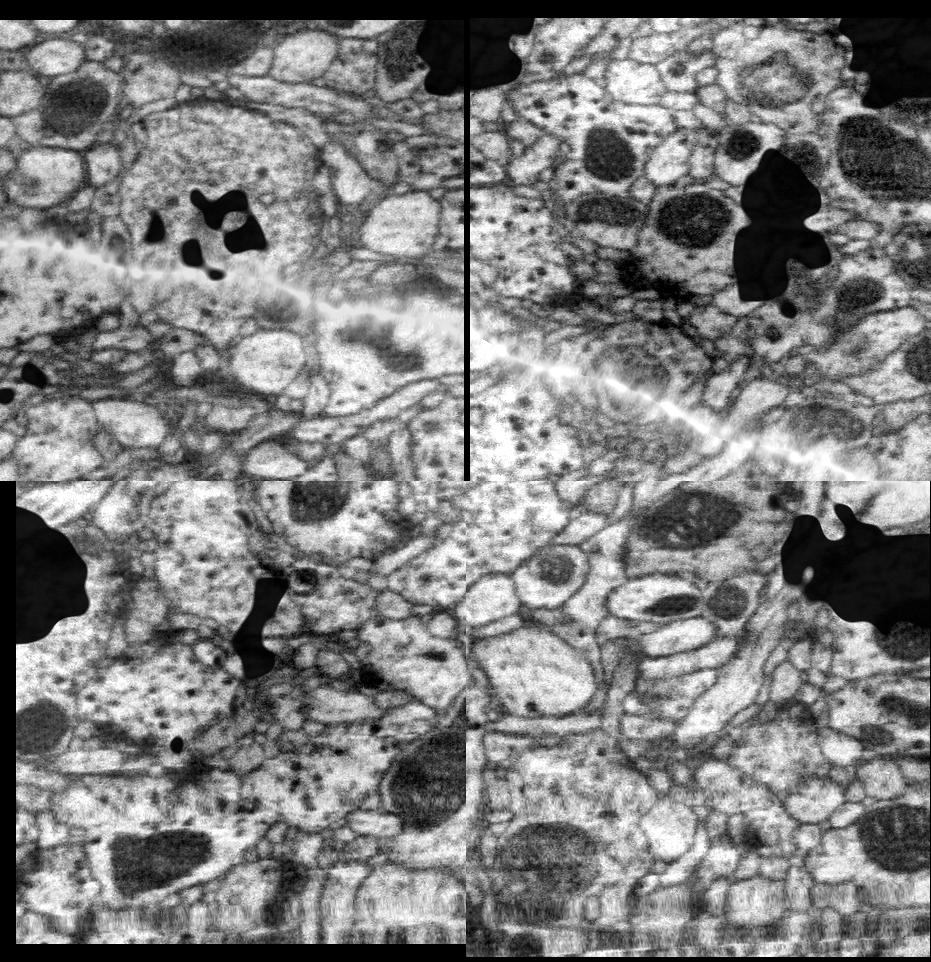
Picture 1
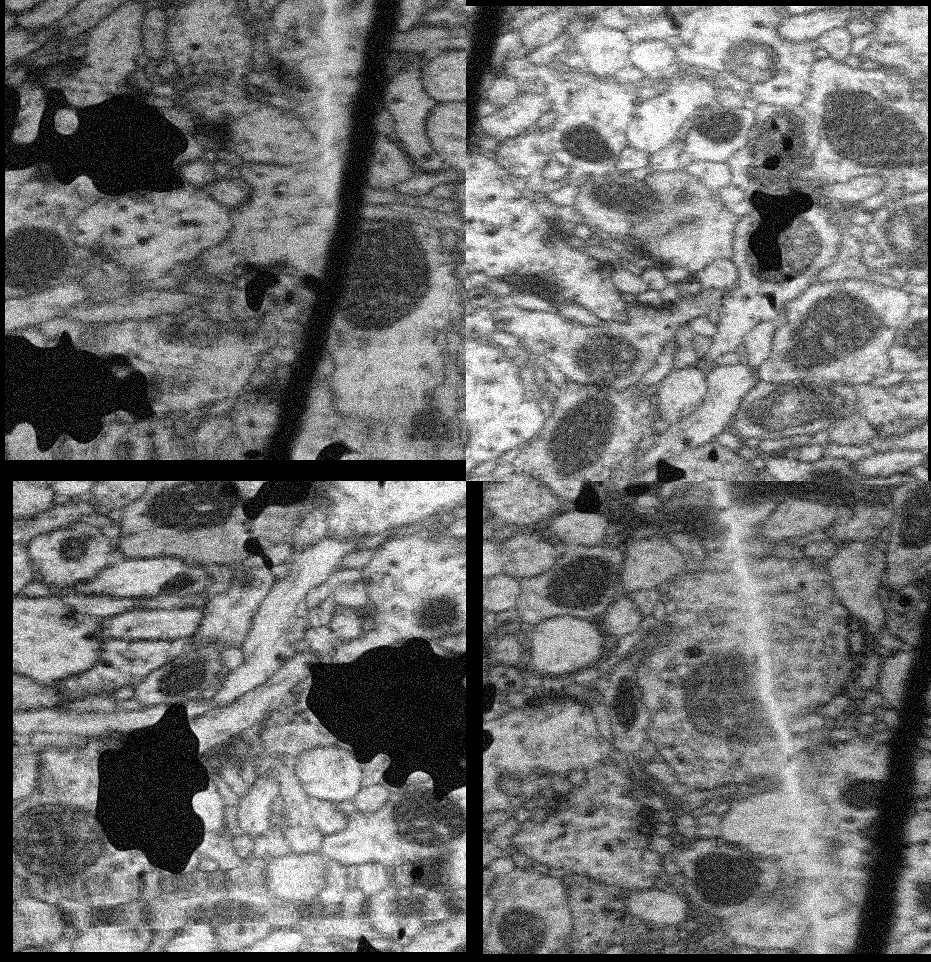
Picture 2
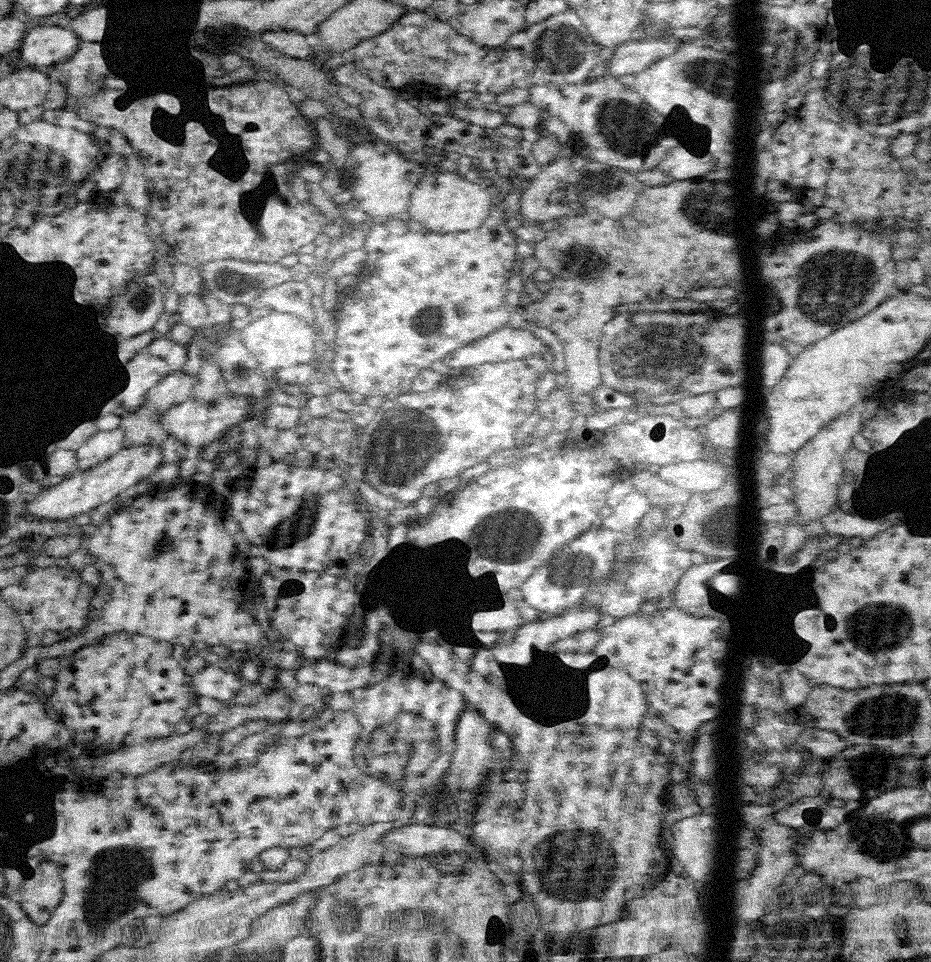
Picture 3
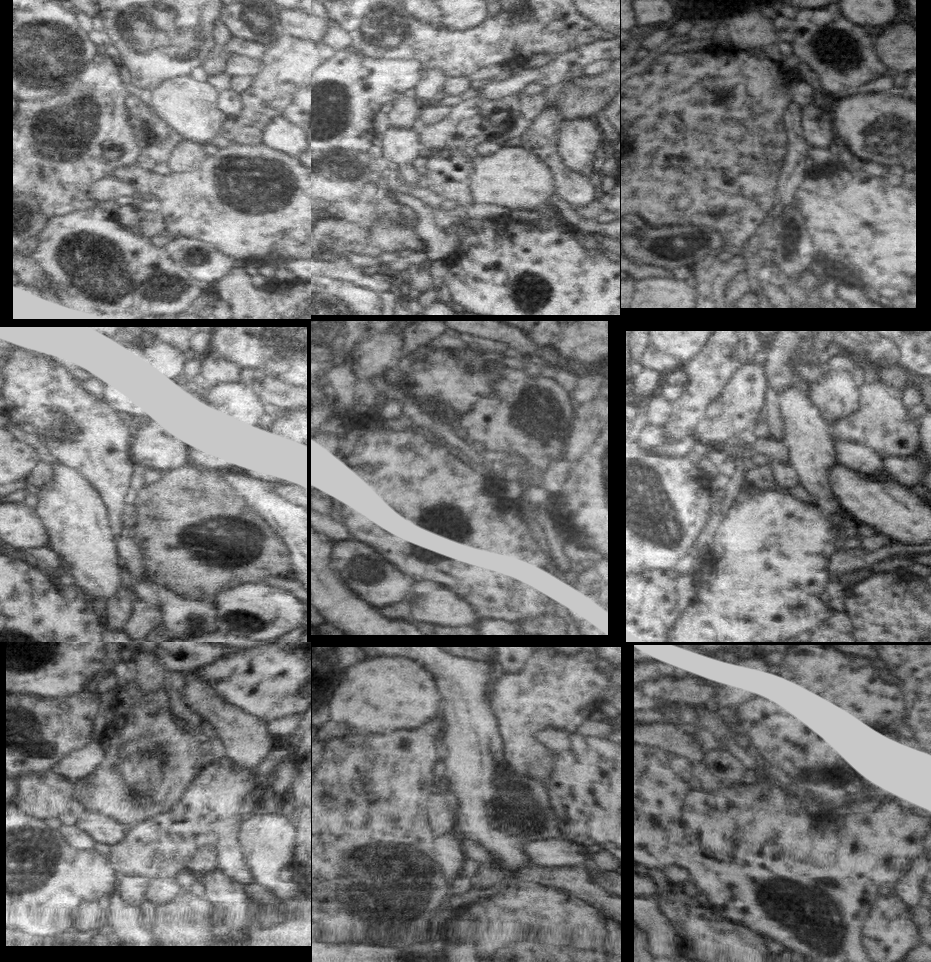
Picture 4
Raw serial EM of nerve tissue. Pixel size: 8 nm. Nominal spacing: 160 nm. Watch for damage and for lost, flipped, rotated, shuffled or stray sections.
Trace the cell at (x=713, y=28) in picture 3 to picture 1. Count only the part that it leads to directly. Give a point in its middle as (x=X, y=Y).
(x=680, y=72)

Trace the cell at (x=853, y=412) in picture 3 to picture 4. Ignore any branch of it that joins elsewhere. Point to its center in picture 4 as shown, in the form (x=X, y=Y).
(x=78, y=530)

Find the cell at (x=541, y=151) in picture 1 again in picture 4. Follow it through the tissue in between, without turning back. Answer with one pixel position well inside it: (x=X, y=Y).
(x=399, y=147)

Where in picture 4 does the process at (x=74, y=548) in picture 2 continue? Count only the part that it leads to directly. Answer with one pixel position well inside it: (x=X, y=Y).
(x=378, y=583)

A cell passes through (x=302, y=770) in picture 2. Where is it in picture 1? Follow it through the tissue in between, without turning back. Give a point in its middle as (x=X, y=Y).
(x=814, y=803)

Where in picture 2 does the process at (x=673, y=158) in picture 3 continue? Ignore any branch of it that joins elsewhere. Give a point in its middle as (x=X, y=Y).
(x=655, y=122)

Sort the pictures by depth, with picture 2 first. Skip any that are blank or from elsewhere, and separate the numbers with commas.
2, 1, 4, 3

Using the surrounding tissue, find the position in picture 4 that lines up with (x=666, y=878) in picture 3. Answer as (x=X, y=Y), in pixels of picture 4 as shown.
(x=303, y=880)

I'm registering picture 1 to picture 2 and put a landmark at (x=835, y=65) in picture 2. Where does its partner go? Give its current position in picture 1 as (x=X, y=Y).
(x=847, y=89)

